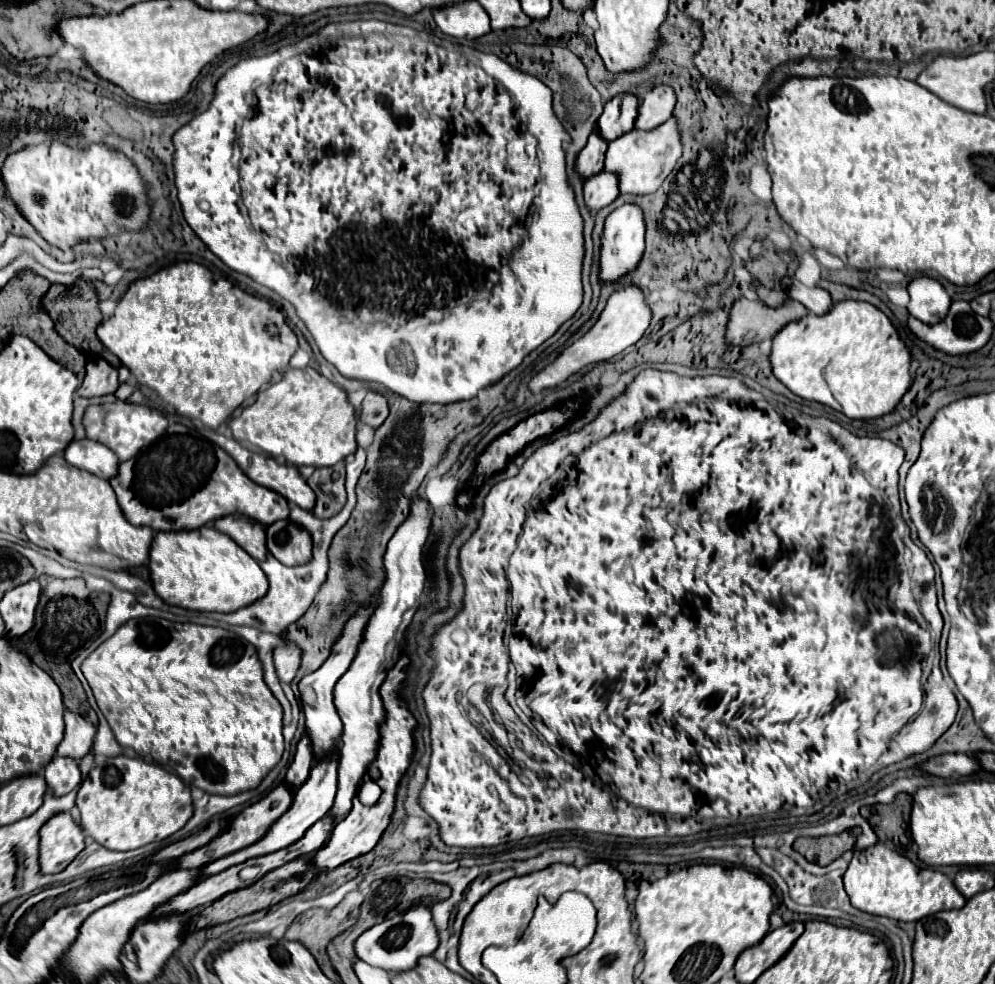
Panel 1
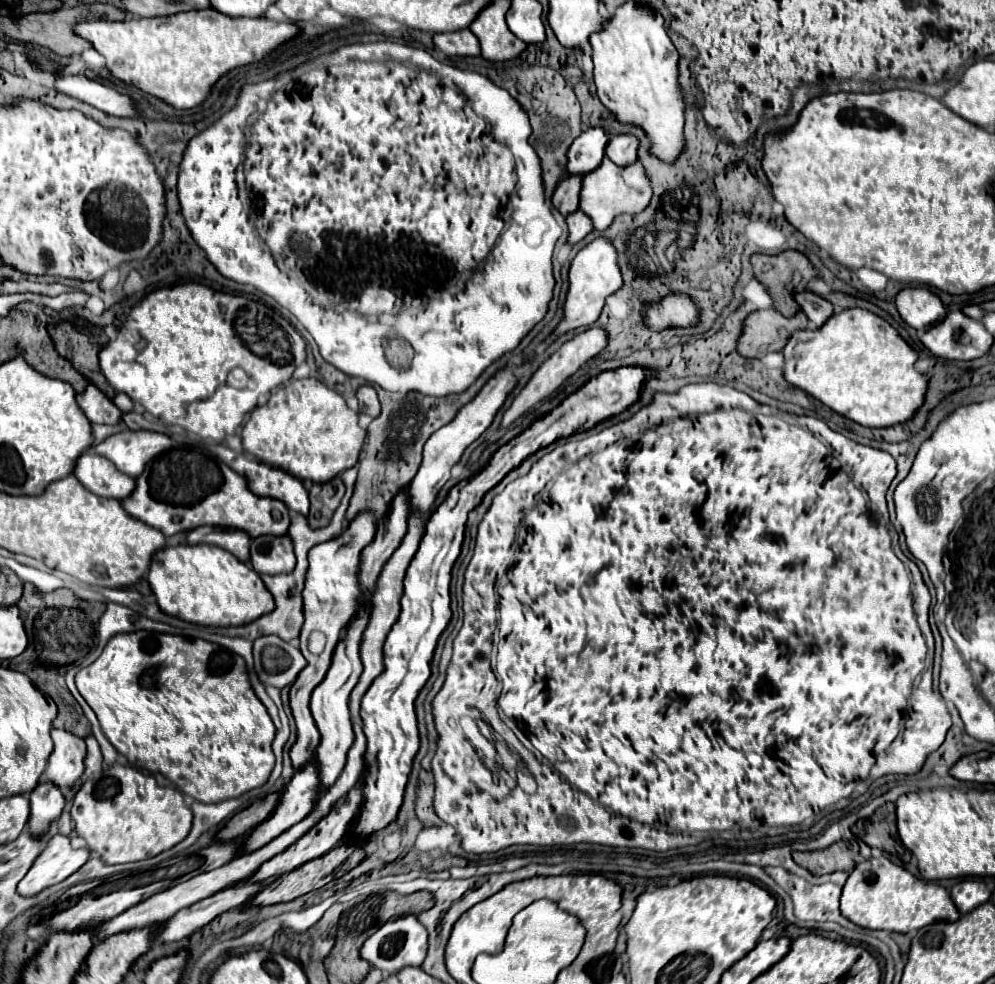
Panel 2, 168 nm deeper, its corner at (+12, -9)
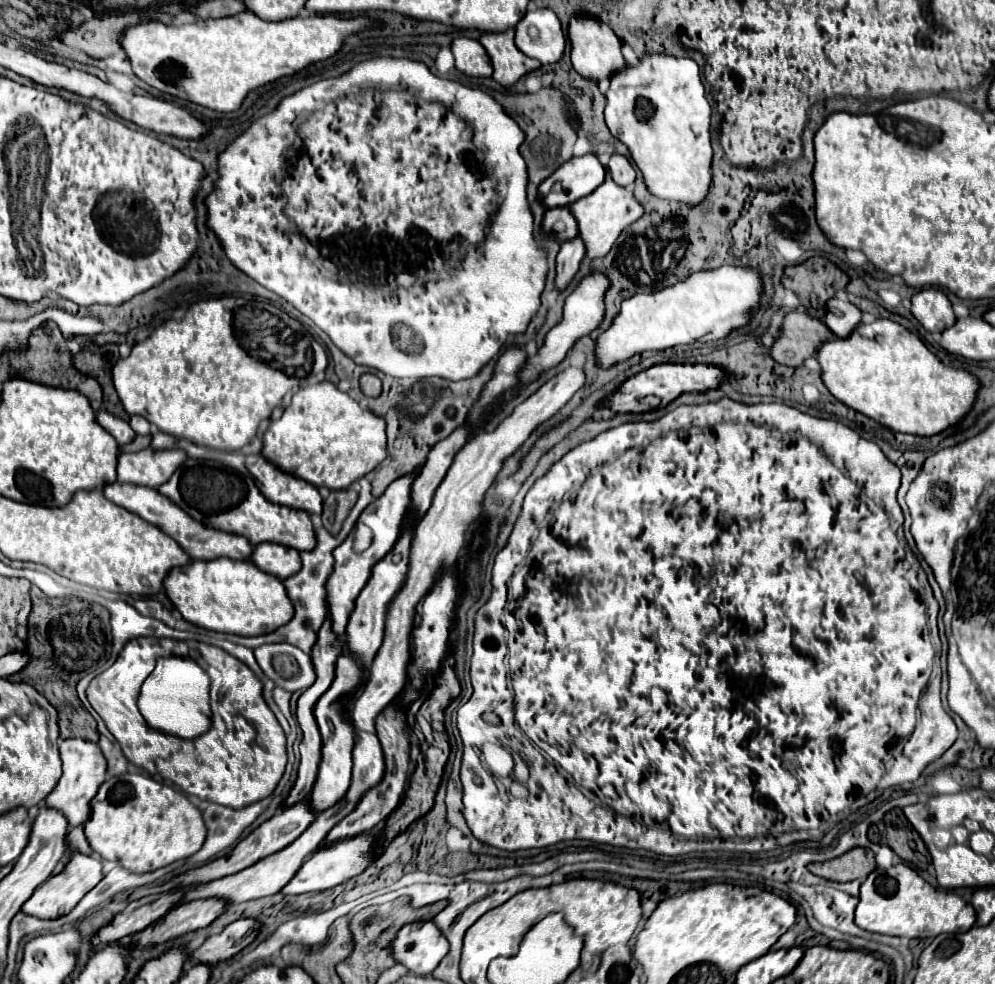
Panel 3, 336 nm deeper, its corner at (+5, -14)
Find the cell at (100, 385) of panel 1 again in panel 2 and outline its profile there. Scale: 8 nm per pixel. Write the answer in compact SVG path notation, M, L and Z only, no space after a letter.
M93 384L87 386L83 394L77 396L81 410L87 414L87 418L95 424L119 424L121 422L121 410Z

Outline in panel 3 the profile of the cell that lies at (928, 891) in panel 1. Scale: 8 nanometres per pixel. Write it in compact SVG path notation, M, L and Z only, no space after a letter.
M906 863L892 865L888 871L874 869L862 883L860 901L856 905L858 927L872 933L884 933L908 939L936 937L940 933L964 933L974 925L974 921L976 913L968 901L964 901L956 893L934 889Z

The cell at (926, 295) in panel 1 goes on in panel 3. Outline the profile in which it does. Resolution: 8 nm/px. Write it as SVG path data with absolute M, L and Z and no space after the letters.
M924 289L912 297L912 315L930 333L942 333L956 323L952 305L940 289Z

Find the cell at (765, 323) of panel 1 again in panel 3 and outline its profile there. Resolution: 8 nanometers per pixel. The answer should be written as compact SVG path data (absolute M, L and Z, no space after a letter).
M794 309L784 317L774 347L770 347L770 357L782 365L800 367L830 335L832 333L820 319L812 319L804 311Z

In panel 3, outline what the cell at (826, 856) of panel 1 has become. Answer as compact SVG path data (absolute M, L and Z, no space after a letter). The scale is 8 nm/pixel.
M854 847L836 859L824 863L810 863L808 869L824 879L854 881L854 879L866 879L876 869L876 861L870 849Z

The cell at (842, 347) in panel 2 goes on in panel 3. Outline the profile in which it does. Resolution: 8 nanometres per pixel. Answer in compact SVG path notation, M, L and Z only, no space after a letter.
M876 319L868 325L860 323L846 339L828 339L818 347L816 359L822 369L824 385L840 403L898 433L930 437L944 431L968 413L978 391L978 381L974 375L942 365L914 333L888 319Z

